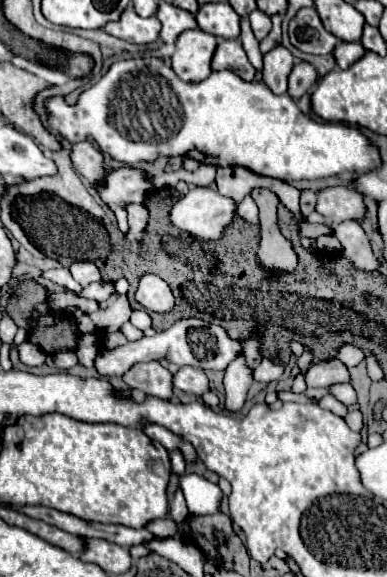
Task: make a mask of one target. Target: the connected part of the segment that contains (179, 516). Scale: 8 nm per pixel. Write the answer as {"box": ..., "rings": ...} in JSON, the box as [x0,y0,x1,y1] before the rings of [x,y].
{"box":[171,489,189,523],"rings":[[[181,489],[175,491],[173,495],[173,501],[171,501],[171,517],[179,523],[179,521],[185,521],[189,517],[189,511],[187,511],[187,505],[185,505],[185,499],[183,499],[183,493]]]}

